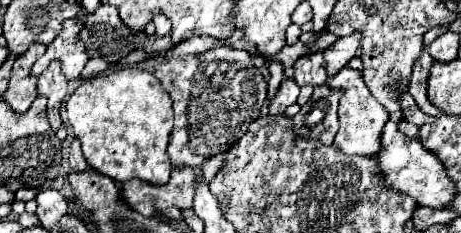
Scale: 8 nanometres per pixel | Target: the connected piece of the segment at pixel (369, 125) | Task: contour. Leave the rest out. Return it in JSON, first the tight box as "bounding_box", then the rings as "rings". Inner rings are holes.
{"bounding_box":[327,68,389,156],"rings":[[[341,68],[337,74],[329,76],[327,86],[333,86],[343,92],[339,100],[339,130],[333,138],[333,144],[343,152],[343,154],[361,154],[361,156],[375,156],[377,150],[381,148],[381,130],[385,122],[389,120],[389,112],[371,96],[367,90],[361,72],[351,70],[351,68]]]}

